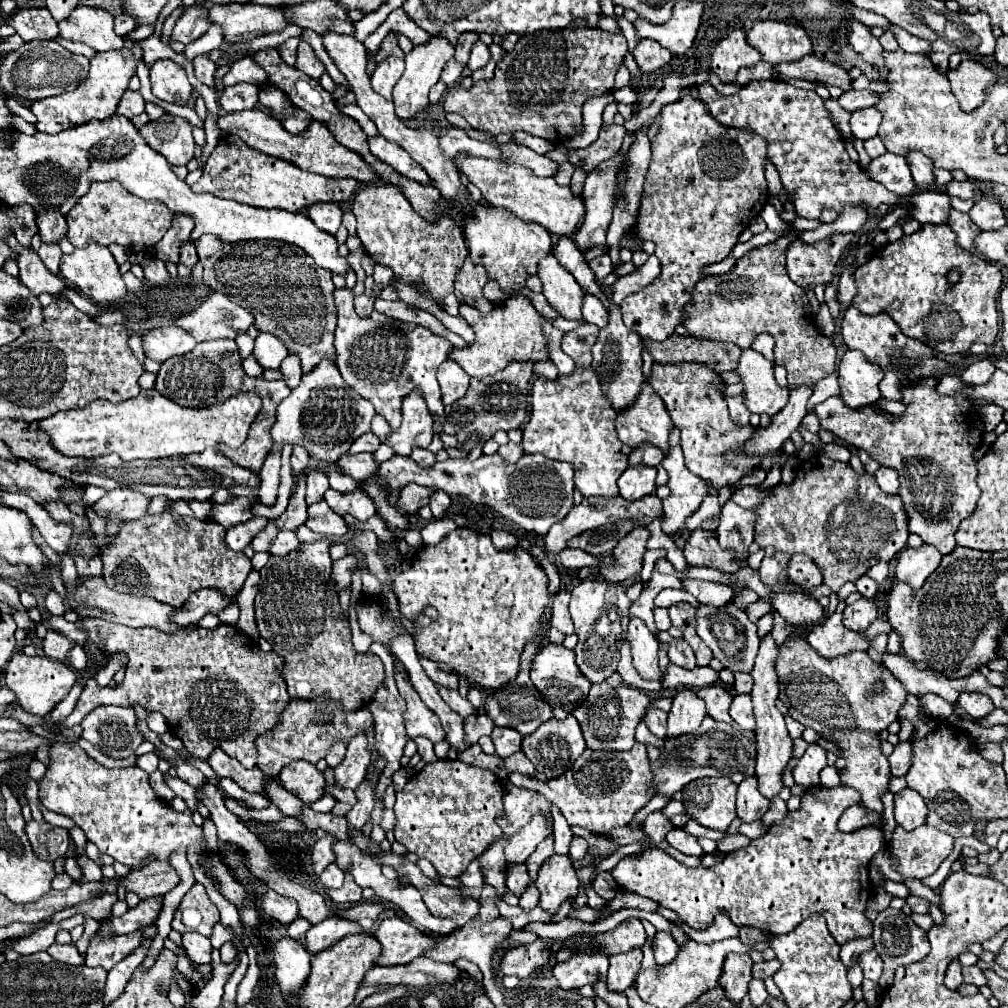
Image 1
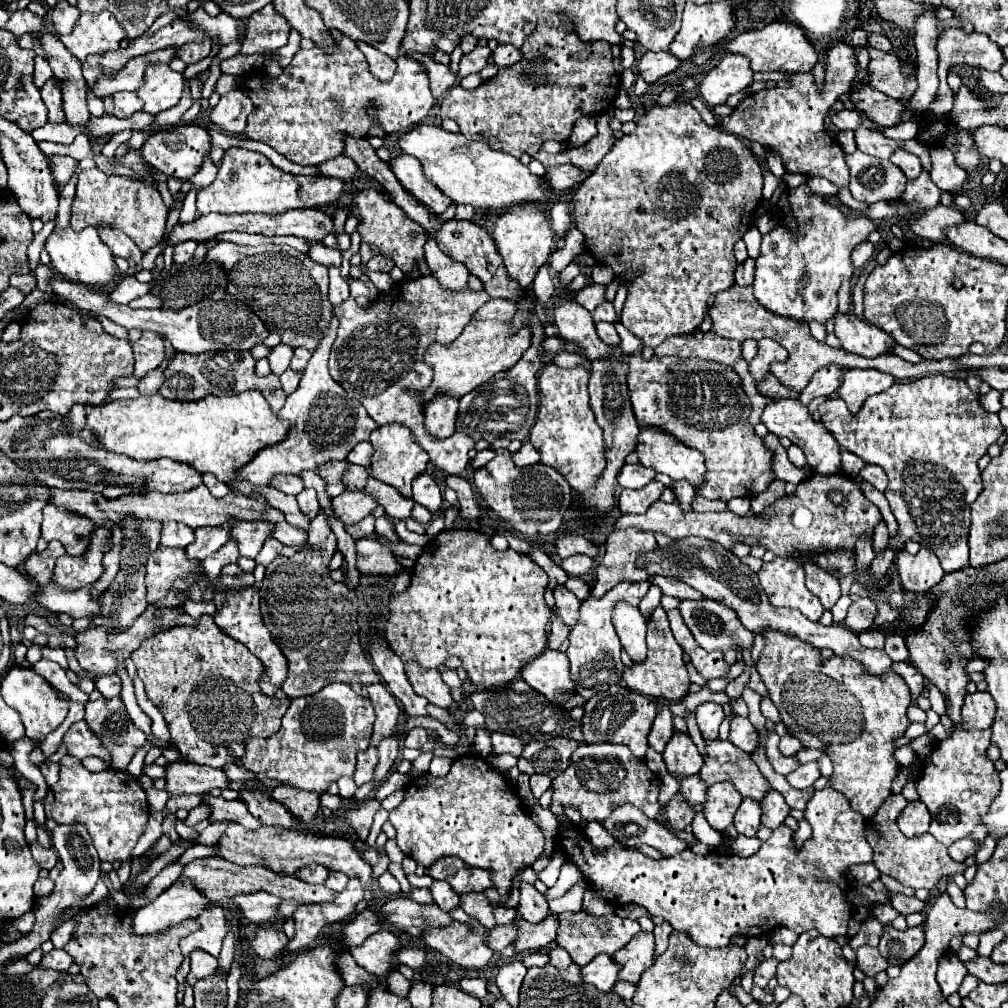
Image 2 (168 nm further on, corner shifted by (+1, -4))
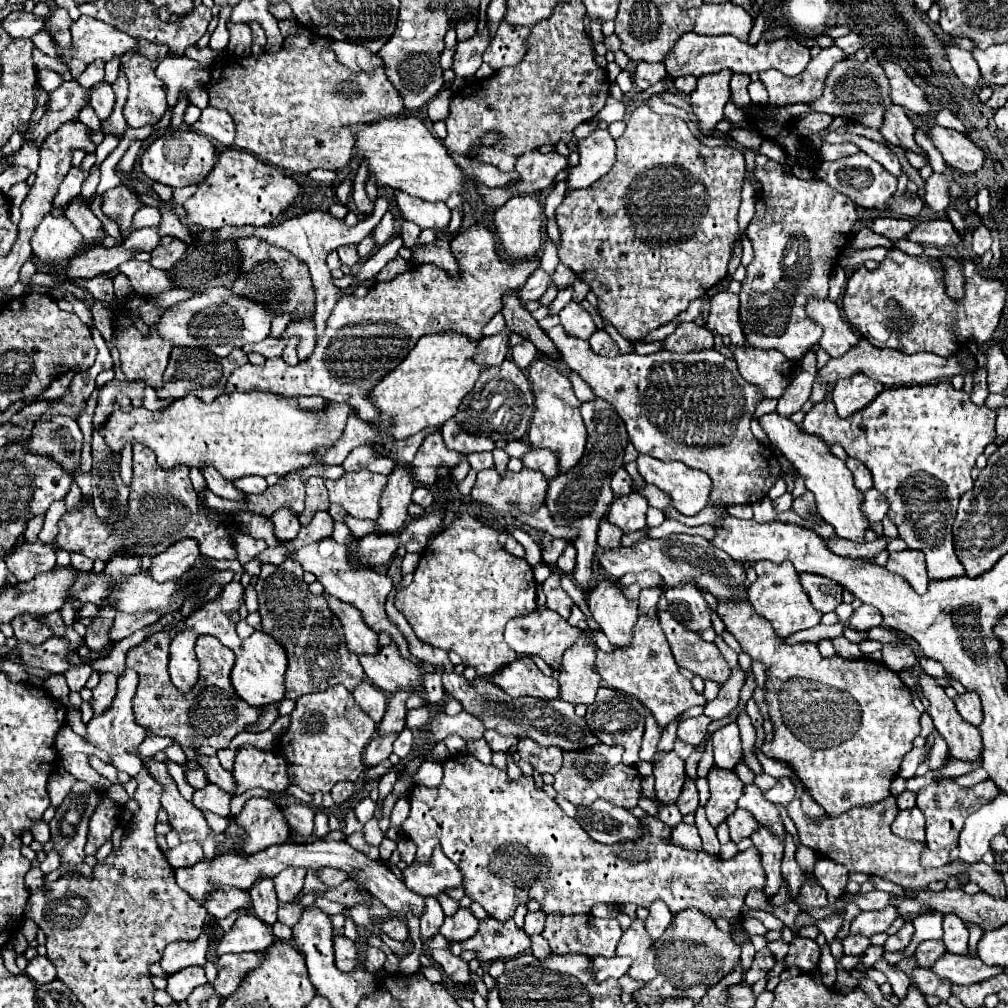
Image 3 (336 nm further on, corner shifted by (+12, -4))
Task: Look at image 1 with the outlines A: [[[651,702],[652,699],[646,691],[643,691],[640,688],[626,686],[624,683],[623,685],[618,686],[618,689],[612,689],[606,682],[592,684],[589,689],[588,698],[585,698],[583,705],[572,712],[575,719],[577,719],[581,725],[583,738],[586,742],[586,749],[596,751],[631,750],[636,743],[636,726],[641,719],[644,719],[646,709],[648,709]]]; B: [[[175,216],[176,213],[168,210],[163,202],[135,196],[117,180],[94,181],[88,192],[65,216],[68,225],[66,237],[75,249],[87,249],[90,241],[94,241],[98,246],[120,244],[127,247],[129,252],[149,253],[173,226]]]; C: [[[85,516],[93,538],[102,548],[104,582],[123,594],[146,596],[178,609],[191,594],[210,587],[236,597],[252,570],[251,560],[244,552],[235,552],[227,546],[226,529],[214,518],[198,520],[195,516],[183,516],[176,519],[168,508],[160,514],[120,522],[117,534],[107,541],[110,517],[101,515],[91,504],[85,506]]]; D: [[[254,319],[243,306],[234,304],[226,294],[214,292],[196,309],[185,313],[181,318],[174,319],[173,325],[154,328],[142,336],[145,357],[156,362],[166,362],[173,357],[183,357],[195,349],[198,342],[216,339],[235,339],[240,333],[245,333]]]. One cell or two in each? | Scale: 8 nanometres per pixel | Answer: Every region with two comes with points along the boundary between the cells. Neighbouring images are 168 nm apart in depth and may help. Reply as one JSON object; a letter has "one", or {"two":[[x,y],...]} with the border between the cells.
{"A":"one","B":"one","C":"one","D":{"two":[[174,323],[184,329],[197,342]]}}

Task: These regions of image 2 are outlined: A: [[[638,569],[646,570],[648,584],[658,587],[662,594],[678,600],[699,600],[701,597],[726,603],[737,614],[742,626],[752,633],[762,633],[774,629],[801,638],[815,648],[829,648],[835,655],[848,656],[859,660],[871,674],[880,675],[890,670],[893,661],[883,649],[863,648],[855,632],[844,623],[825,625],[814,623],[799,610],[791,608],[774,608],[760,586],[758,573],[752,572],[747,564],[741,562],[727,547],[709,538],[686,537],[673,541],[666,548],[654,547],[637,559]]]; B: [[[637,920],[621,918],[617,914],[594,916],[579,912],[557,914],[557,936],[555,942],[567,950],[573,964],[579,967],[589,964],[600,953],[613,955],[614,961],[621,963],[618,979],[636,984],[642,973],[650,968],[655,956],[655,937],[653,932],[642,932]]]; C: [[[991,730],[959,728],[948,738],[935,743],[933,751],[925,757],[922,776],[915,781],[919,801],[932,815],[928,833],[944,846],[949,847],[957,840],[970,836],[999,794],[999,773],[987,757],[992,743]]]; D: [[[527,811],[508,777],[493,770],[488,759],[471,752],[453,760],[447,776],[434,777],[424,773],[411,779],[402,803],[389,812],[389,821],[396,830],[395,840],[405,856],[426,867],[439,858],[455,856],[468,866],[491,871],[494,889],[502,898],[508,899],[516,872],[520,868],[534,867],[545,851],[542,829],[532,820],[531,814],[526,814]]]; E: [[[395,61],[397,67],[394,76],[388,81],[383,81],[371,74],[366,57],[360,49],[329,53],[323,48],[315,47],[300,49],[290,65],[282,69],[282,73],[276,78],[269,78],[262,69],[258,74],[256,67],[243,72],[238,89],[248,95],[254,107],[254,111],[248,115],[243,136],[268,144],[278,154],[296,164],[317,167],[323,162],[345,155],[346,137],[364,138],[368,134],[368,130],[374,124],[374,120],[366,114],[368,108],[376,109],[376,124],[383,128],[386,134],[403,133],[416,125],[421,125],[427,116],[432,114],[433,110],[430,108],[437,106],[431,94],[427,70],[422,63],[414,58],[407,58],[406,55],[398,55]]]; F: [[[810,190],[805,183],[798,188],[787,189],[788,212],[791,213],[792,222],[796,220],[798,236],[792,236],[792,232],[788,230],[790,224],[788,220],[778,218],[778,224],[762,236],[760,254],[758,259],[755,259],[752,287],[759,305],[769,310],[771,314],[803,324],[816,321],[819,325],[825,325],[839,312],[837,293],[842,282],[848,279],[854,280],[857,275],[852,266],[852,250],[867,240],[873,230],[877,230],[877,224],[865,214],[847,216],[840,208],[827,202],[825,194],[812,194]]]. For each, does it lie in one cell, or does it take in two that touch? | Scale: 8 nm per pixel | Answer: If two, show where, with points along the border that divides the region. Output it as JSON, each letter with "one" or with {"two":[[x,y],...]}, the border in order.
{"A":{"two":[[649,575],[658,574],[675,577],[693,587],[702,596]]},"B":{"two":[[640,931],[626,943],[613,955]]},"C":"one","D":"one","E":"one","F":"one"}

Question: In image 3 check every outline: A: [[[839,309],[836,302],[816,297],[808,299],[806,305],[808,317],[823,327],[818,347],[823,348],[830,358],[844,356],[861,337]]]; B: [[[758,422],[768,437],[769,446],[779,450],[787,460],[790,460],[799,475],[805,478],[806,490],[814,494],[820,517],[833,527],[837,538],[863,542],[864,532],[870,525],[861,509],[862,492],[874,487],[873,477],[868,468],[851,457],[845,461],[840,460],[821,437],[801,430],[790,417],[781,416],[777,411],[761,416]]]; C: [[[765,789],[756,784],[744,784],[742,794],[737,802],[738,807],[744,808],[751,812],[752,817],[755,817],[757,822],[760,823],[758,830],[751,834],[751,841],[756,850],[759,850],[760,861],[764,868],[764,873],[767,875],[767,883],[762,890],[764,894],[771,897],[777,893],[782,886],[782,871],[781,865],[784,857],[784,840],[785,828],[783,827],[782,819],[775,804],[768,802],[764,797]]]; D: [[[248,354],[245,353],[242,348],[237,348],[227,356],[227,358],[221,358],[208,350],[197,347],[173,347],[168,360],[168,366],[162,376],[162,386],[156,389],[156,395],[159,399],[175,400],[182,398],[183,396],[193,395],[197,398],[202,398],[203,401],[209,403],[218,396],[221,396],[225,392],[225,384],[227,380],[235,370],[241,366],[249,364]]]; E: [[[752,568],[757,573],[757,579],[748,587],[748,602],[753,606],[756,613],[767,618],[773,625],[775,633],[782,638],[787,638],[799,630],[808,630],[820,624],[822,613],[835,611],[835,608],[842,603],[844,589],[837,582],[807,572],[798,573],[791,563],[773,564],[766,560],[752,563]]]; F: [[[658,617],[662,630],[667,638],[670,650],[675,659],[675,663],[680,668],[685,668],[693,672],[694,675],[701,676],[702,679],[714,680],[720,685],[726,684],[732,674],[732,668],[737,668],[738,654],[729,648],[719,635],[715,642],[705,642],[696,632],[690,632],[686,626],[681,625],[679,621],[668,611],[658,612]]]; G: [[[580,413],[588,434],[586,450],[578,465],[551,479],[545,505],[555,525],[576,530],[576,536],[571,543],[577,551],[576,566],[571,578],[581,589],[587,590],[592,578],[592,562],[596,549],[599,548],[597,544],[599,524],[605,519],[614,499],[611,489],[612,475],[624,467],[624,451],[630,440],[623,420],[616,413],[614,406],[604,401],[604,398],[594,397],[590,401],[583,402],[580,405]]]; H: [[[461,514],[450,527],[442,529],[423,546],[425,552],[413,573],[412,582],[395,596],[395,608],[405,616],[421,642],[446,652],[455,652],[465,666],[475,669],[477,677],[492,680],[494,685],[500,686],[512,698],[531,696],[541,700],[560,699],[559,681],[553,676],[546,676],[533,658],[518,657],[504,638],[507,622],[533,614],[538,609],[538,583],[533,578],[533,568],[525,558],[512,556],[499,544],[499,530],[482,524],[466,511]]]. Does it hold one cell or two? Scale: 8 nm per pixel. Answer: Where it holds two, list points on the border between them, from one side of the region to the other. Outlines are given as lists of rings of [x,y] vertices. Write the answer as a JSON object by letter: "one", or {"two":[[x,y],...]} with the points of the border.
{"A":"one","B":{"two":[[845,461],[844,464],[852,473],[853,484],[862,491]]},"C":{"two":[[760,824],[766,825],[781,841]]},"D":"one","E":{"two":[[798,573],[800,586],[810,599],[810,602],[822,612]]},"F":{"two":[[713,643],[721,651],[724,660],[731,668]]},"G":"one","H":{"two":[[518,657],[505,665],[490,679]]}}

